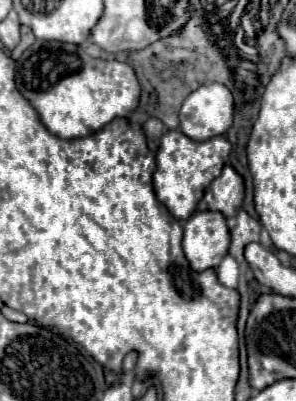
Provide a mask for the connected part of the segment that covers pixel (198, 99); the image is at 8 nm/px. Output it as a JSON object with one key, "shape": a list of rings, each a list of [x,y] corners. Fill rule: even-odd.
{"shape":[[[221,83],[201,85],[183,101],[179,121],[179,129],[193,141],[223,135],[233,123],[233,95]]]}

